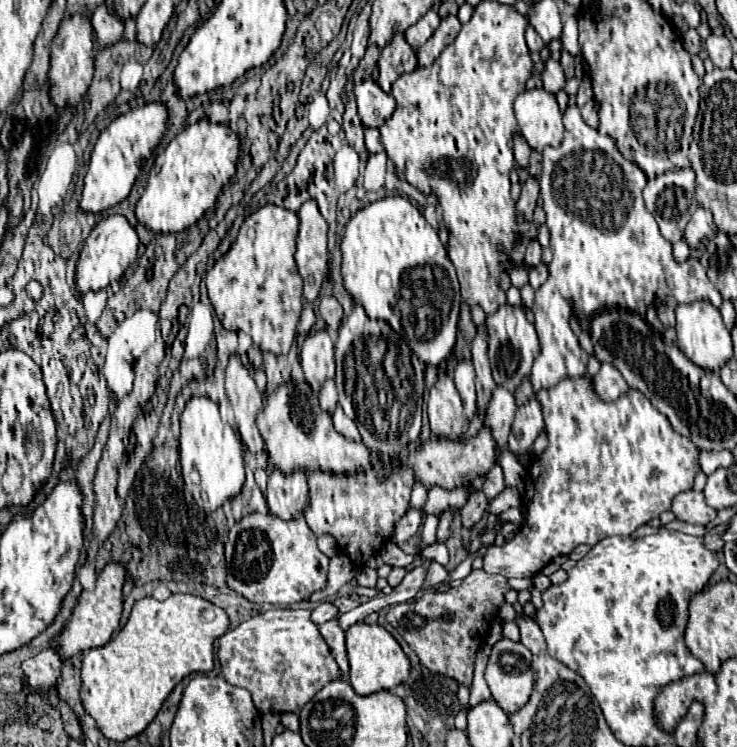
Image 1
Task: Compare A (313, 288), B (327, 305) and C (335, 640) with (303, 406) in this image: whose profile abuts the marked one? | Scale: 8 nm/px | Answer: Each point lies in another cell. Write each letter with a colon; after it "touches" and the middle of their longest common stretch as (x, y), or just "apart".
A: apart
B: apart
C: apart

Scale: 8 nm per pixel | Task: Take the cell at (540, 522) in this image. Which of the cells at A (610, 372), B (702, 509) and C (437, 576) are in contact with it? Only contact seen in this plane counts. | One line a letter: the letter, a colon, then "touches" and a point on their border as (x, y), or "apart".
A: touches (604, 399)
B: touches (677, 494)
C: apart

